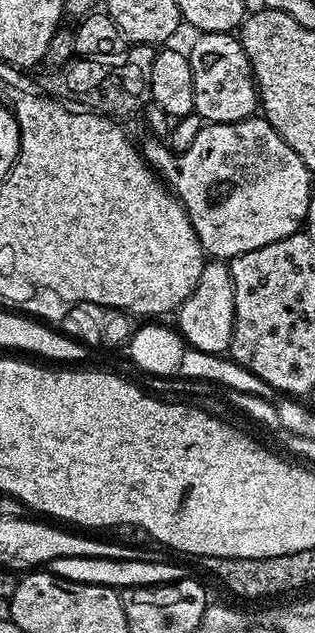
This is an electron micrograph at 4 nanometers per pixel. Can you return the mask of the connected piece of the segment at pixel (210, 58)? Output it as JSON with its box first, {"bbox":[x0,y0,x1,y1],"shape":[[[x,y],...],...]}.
{"bbox":[187,33,258,122],"shape":[[[235,33],[200,34],[192,50],[187,51],[190,60],[190,76],[194,76],[194,113],[210,122],[237,122],[253,117],[258,110],[258,91],[250,68],[250,60]]]}

